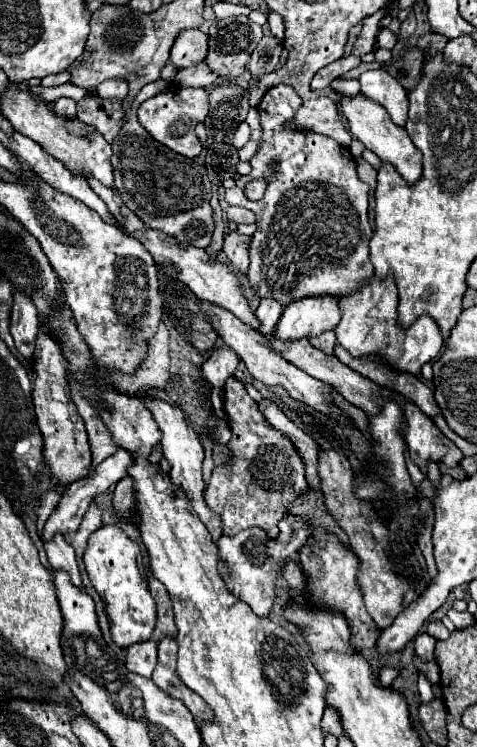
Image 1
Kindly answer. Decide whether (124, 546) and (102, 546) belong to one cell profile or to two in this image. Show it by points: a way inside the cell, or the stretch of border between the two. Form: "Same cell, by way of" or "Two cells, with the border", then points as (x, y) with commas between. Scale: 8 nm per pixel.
Same cell, by way of (113, 545)

